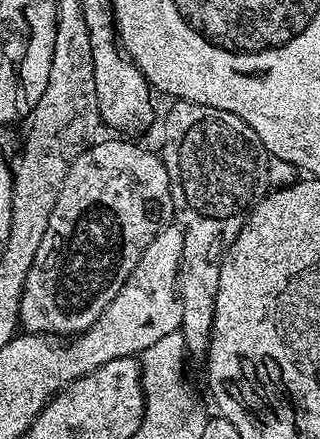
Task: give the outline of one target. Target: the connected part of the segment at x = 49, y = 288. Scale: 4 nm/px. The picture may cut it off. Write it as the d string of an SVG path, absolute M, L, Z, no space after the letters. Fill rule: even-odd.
M109 136L106 142L97 140L90 145L89 149L81 153L71 164L71 172L67 172L67 177L63 179L63 188L59 188L59 200L55 200L55 208L51 208L51 216L47 220L47 232L43 232L43 241L39 244L39 252L35 252L35 260L31 264L31 272L27 272L27 280L23 288L21 297L21 307L19 308L20 329L27 334L48 334L50 336L76 336L83 334L99 320L102 312L115 300L119 288L135 272L135 264L139 264L139 256L147 252L147 244L155 240L155 236L162 228L170 225L174 221L173 197L171 196L171 180L167 176L165 161L161 159L160 153L144 150L141 146L136 146L133 142L120 142L120 137Z

